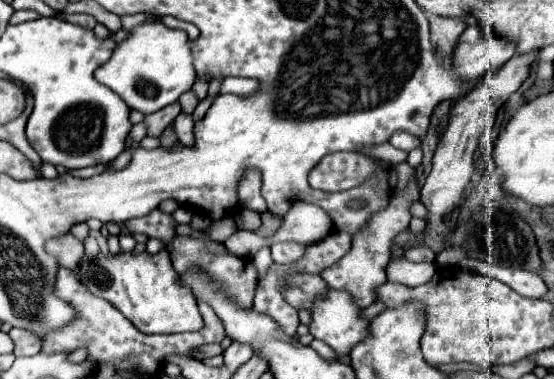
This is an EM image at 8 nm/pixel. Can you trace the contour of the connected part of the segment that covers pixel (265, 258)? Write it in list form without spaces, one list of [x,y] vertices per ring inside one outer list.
[[[263,246],[263,248],[253,256],[253,262],[255,262],[257,270],[259,270],[259,276],[263,276],[263,272],[273,264],[273,260],[271,260],[271,250],[269,250],[267,246]]]

